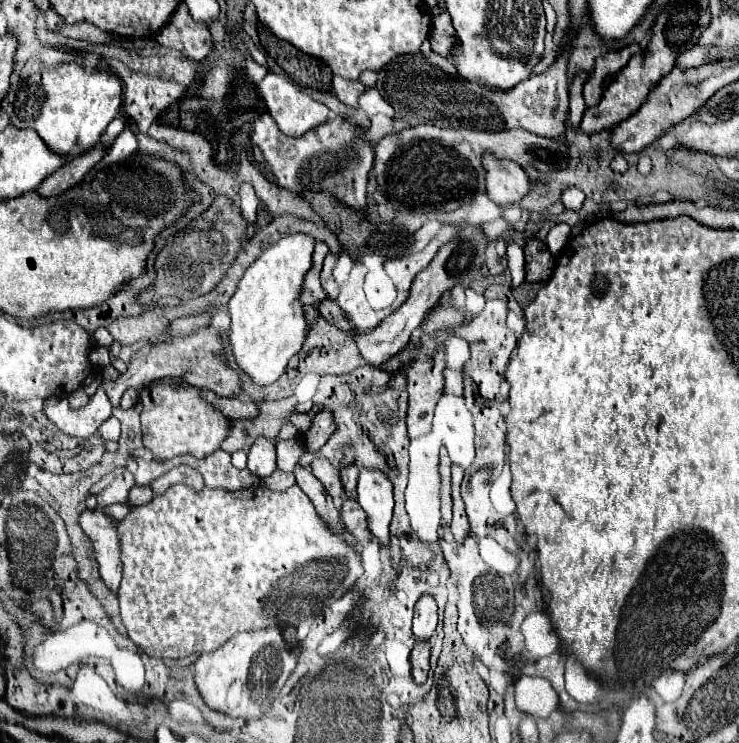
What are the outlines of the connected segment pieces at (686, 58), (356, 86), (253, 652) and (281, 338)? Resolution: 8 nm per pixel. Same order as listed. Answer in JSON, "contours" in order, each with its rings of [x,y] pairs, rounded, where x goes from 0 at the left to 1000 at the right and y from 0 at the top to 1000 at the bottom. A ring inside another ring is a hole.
{"contours":[[[[936,65],[915,78],[915,92],[945,92],[953,83],[953,65]]],[[[452,102],[449,116],[452,116],[452,121],[455,121],[455,129],[457,129],[465,140],[471,140],[471,143],[484,143],[484,129],[487,129],[490,121],[493,121],[490,113],[487,113],[487,108],[471,110],[471,108],[460,108],[460,102]]],[[[363,845],[352,851],[327,851],[325,856],[317,856],[292,878],[271,883],[260,899],[265,926],[284,956],[292,956],[311,966],[330,966],[336,972],[352,969],[357,964],[357,956],[363,956],[376,939],[398,896],[398,875],[387,869],[376,848]]],[[[395,315],[384,318],[376,323],[371,331],[357,336],[352,347],[330,366],[322,390],[309,406],[309,423],[311,423],[311,441],[309,441],[309,458],[311,468],[317,471],[319,490],[325,498],[330,498],[338,511],[349,520],[365,520],[371,517],[387,498],[390,485],[406,474],[411,455],[414,455],[414,433],[411,433],[411,420],[409,420],[409,406],[403,404],[406,388],[411,380],[411,369],[422,358],[422,336],[425,336],[425,323],[414,315]]]]}

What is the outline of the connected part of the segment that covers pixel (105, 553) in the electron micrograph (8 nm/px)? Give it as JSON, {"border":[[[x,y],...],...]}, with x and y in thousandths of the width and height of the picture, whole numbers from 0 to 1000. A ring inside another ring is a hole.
{"border":[[[138,684],[114,686],[108,692],[108,711],[127,727],[135,778],[152,799],[160,797],[165,781],[165,756],[162,756],[162,732],[157,724],[157,705],[138,692]]]}

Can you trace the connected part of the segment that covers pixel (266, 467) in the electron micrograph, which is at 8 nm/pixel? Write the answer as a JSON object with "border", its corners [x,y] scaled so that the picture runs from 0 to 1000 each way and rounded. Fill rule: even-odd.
{"border":[[[346,592],[336,608],[336,633],[349,643],[360,643],[373,633],[373,600],[368,592]]]}

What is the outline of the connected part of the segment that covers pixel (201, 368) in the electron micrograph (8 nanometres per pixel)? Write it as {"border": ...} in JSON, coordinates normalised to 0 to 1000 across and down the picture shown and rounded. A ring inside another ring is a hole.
{"border":[[[290,439],[271,441],[263,452],[238,455],[238,458],[230,458],[225,463],[217,463],[217,466],[206,466],[206,460],[200,460],[181,479],[179,490],[160,511],[143,514],[143,533],[152,541],[152,546],[162,546],[162,538],[165,538],[165,530],[171,522],[176,522],[176,520],[198,522],[206,514],[219,511],[219,509],[252,509],[252,514],[257,520],[281,522],[281,525],[292,528],[295,533],[306,533],[306,536],[325,530],[325,511],[317,503],[317,498],[311,498],[306,493],[306,482],[300,476],[300,460],[298,460]]]}

